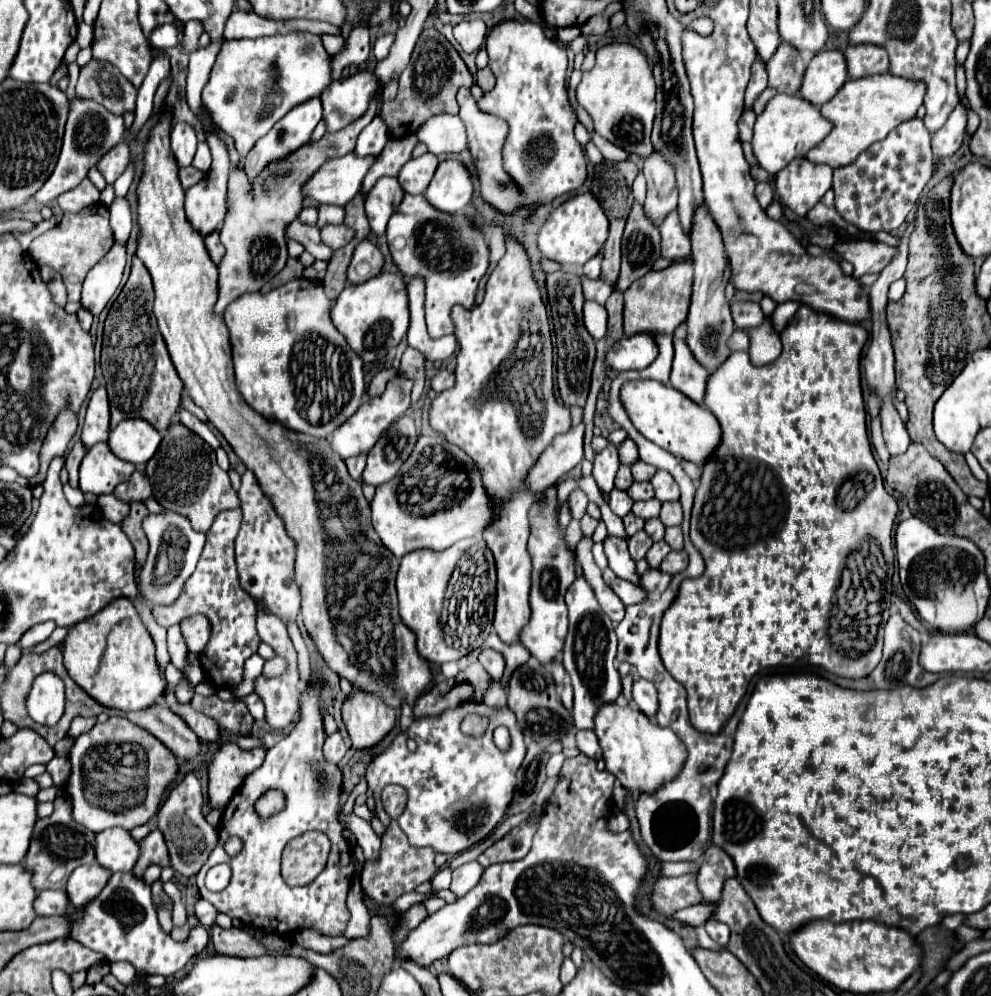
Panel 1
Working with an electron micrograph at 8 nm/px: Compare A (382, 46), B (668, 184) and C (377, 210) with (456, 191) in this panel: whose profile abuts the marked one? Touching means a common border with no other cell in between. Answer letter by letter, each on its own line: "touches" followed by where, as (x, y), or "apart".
A: apart
B: apart
C: apart

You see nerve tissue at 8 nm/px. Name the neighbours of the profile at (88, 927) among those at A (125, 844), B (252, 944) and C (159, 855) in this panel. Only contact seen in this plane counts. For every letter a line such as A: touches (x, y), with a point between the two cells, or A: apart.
A: touches (121, 871)
B: touches (209, 936)
C: touches (136, 875)

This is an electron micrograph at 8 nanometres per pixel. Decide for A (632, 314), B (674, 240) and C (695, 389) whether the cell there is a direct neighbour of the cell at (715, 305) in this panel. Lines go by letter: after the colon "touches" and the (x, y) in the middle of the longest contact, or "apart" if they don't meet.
A: touches (691, 291)
B: touches (689, 244)
C: touches (696, 358)

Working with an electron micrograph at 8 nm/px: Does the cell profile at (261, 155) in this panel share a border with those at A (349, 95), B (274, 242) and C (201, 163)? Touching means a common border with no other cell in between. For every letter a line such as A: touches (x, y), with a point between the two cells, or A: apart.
A: touches (321, 107)
B: touches (272, 161)
C: apart

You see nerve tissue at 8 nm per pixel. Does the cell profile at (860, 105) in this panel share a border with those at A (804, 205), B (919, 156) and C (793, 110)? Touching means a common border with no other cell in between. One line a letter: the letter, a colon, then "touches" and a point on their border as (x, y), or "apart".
A: touches (819, 162)
B: touches (874, 142)
C: touches (827, 134)

